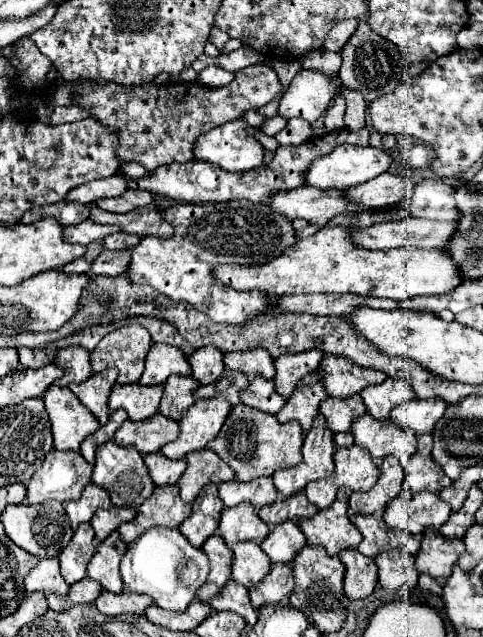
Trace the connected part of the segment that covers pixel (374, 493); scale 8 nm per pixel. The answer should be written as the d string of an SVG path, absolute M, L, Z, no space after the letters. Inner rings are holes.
M395 456L383 458L379 482L367 492L353 492L349 496L349 508L355 514L375 514L383 516L387 504L401 494L403 484L403 468Z

